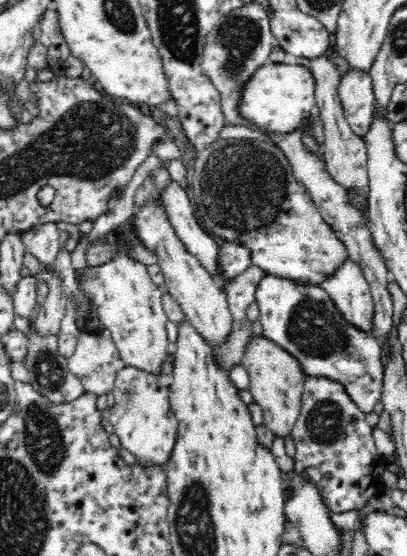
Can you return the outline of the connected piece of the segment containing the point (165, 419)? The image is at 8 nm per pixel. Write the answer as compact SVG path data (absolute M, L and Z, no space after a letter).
M125 367L116 376L110 398L108 422L123 448L136 455L140 465L164 464L172 452L178 432L178 419L171 412L169 380L161 375Z

